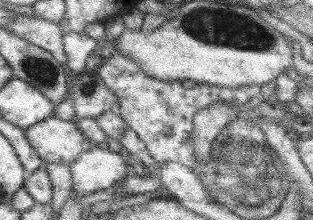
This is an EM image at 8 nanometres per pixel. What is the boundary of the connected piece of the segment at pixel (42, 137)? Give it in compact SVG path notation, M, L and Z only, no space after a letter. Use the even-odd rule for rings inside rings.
M48 117L24 129L24 134L44 163L70 165L93 145L73 120Z

